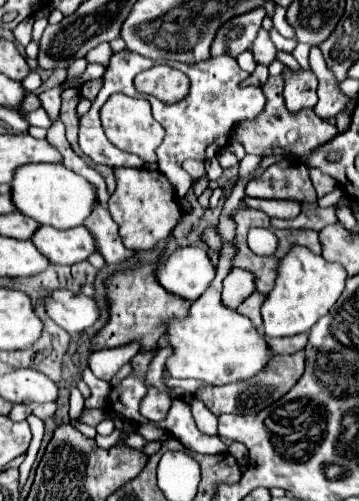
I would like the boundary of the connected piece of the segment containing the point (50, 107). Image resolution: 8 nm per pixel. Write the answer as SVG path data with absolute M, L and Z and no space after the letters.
M55 86L55 88L43 90L43 92L39 94L41 104L43 104L43 108L45 108L45 112L49 114L49 118L51 118L53 124L55 124L57 118L59 118L59 106L61 106L61 96L59 96L59 92L61 92L61 86Z

